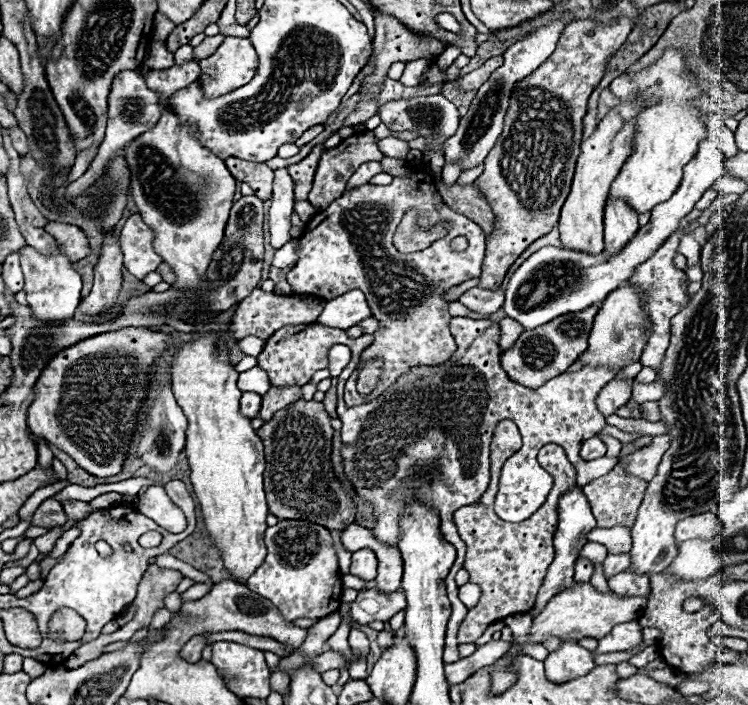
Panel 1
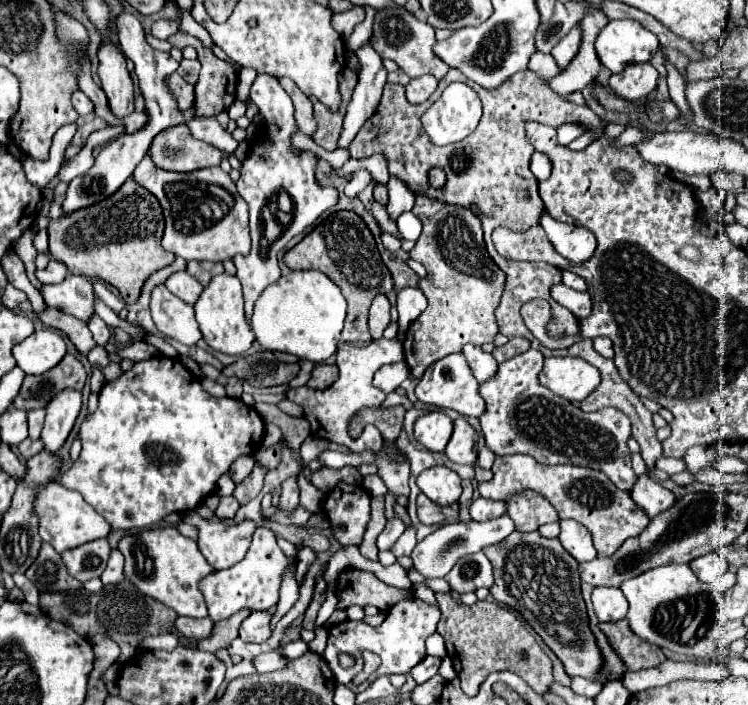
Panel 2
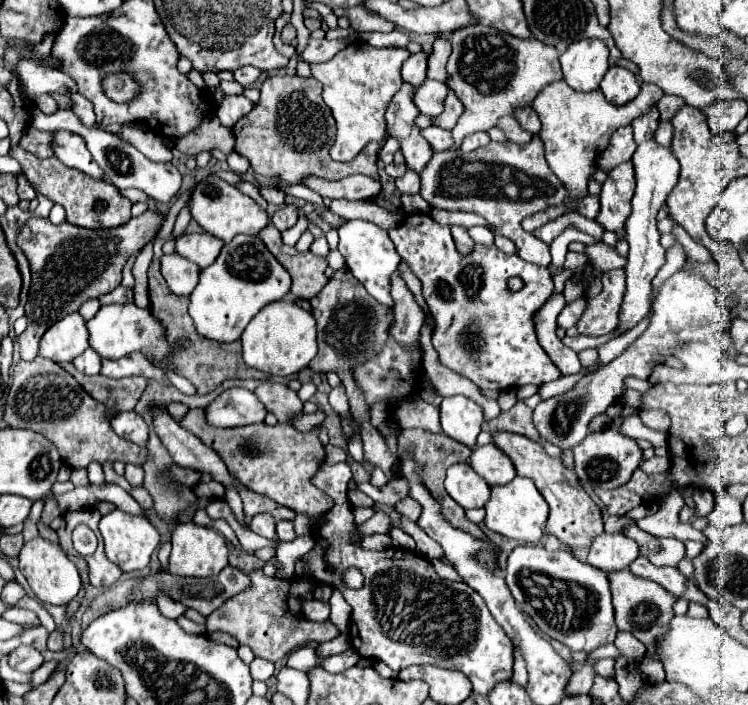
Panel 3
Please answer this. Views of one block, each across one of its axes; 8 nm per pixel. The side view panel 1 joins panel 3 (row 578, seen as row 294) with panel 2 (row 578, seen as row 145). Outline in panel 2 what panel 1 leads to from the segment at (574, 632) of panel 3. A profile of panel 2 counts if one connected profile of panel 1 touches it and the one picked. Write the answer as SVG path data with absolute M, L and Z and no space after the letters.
M712 552L712 554L706 554L702 558L692 560L690 568L696 572L696 576L702 582L712 582L712 580L716 580L718 576L722 576L728 570L728 562L720 554Z

